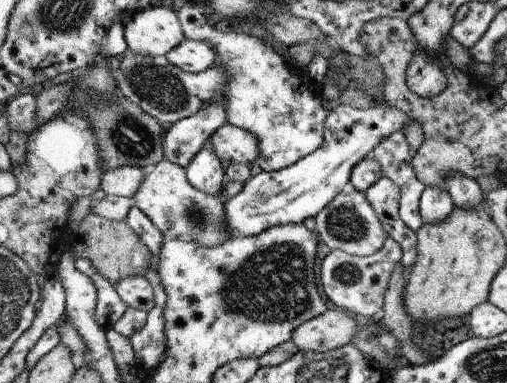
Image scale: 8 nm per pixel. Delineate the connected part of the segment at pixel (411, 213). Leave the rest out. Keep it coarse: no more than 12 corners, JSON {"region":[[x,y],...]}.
{"region":[[396,131],[368,156],[400,188],[400,219],[424,225],[425,184],[414,171],[409,140]]}

